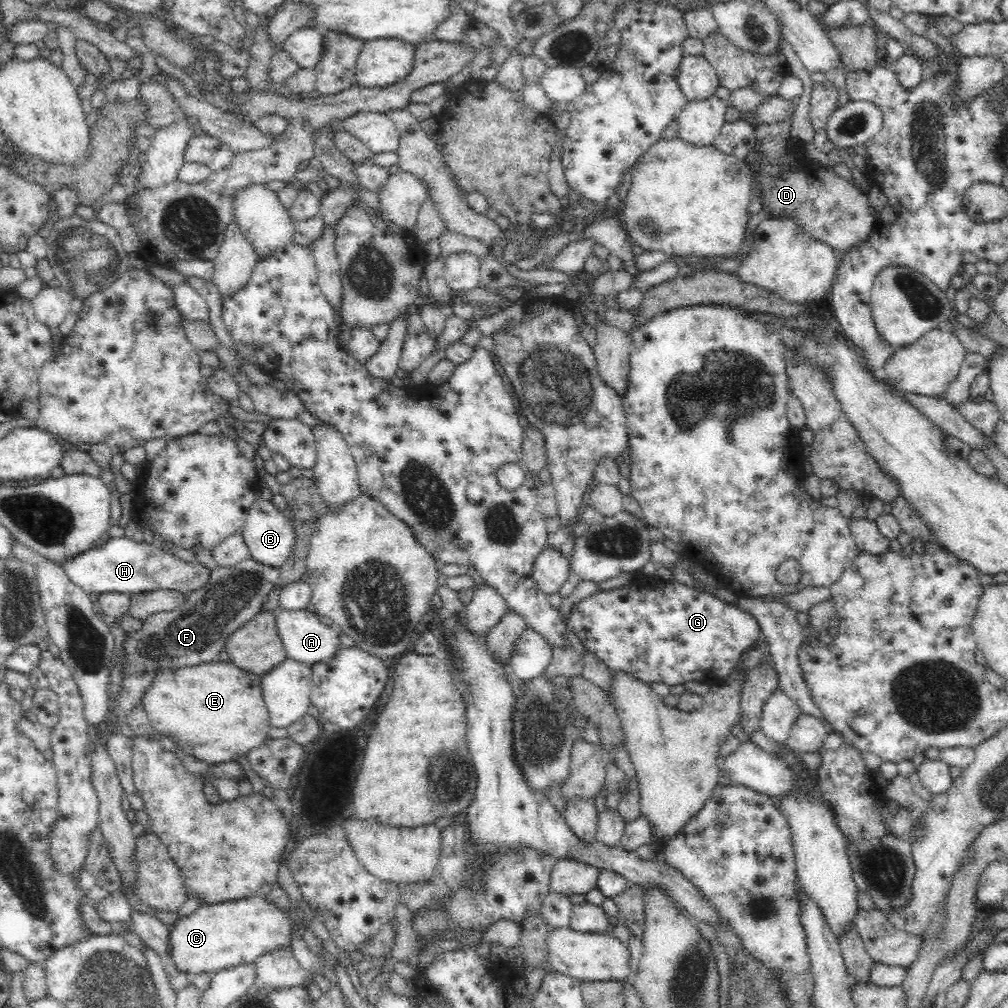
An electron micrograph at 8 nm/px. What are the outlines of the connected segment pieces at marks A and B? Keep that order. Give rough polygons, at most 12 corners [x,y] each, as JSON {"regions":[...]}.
{"regions":[[[311,609],[276,610],[287,658],[312,666],[341,646]],[[257,498],[243,538],[250,558],[280,568],[293,552],[292,520]]]}

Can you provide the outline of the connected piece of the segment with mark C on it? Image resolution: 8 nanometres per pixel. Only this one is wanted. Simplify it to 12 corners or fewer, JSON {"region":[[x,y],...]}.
{"region":[[255,894],[200,904],[170,931],[170,959],[198,973],[252,964],[322,921]]}

